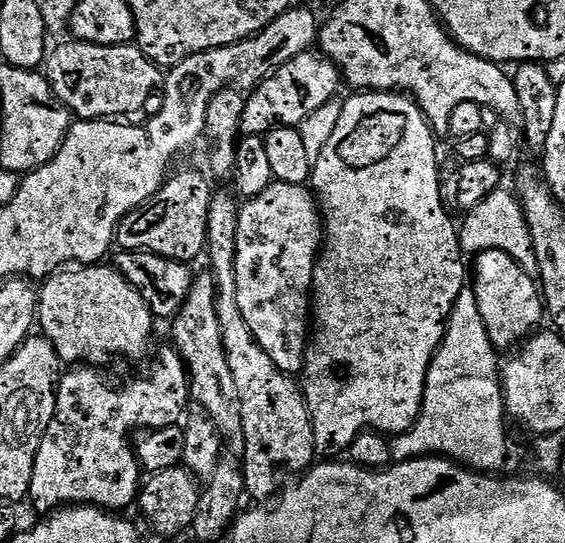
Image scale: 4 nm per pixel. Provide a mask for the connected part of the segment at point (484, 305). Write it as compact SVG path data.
M488 250L477 253L478 265L472 268L472 287L478 299L478 309L482 321L490 335L491 345L495 349L510 348L514 343L531 339L530 328L539 327L538 319L543 319L544 304L541 299L530 300L528 293L522 289L527 273L517 267L508 254L500 250Z

